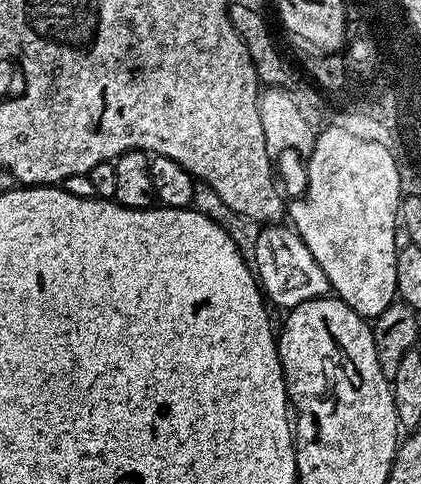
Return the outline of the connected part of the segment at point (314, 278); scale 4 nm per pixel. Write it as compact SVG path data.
M266 223L259 228L252 268L267 302L271 306L279 305L282 311L295 309L308 299L325 297L331 292L324 271L320 271L320 263L312 259L312 251L308 251L304 239L286 223Z

